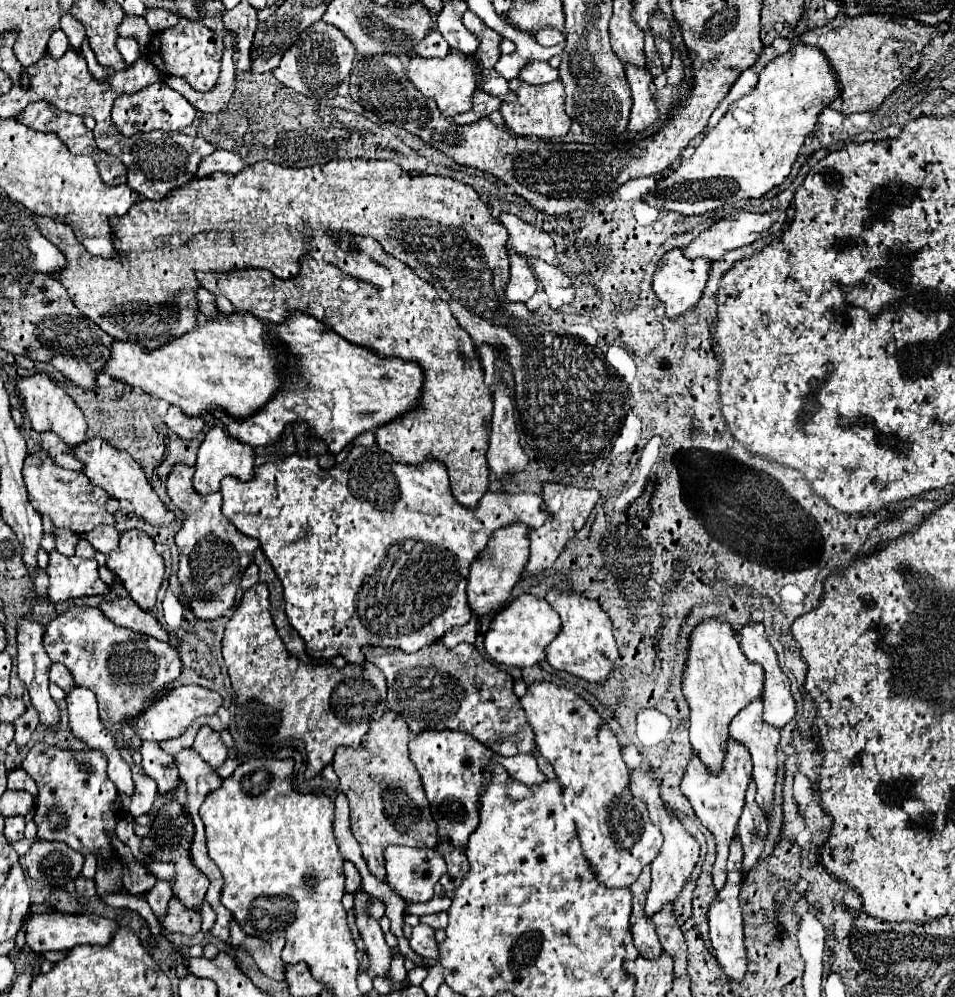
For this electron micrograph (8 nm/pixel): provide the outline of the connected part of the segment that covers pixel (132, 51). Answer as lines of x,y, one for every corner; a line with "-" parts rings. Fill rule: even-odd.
119,37
119,39
117,39
117,49
119,49
119,53
123,55
123,59
125,59
127,65
131,65
135,59
141,57
141,51
139,51
137,41
131,39
131,37

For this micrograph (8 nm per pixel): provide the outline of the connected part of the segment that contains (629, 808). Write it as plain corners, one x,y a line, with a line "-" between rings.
535,681
527,687
527,693
521,697
521,705
535,733
535,741
541,755
551,763
553,771
557,773
557,779
563,789
563,803
575,819
583,853
595,869
597,879
607,887
629,887
639,877
643,865
649,865
657,857
663,837
659,833
659,827
651,823
647,805
641,799
633,797
629,789
629,769
623,761
617,737
613,735
607,721
581,695
563,685

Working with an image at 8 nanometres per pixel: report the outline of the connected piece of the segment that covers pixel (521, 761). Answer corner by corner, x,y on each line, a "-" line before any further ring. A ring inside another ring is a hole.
525,753
515,755
515,757
495,755
495,761
509,771
511,777
525,785
539,785
539,781
545,781
545,775
539,771
533,755
525,755

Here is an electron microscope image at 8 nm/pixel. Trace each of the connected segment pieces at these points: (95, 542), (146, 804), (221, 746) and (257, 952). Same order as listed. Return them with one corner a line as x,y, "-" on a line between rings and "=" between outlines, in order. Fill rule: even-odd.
99,525
91,533
87,533
87,541
101,553
109,553
119,543
119,531
115,525
=
121,749
121,755
125,757
125,761
131,765
133,769
133,781
135,781
135,795
131,797
131,805
129,805
129,815
131,817
139,817
139,815
149,815
151,807
155,803
155,795
157,795
157,783
153,779
149,779
147,775
143,775
139,771
139,767
133,767
131,757
125,749
=
203,725
195,737
193,749
201,755
203,761
207,761
213,769
217,769
219,765
225,763
229,749
225,747
225,743
221,741
221,735
217,731
213,731
211,727
=
283,937
279,941
265,941
263,949
253,949
249,953
253,953
261,973
269,975
271,979
277,979
277,981
283,981
285,979
285,963
281,961
281,951
283,951

